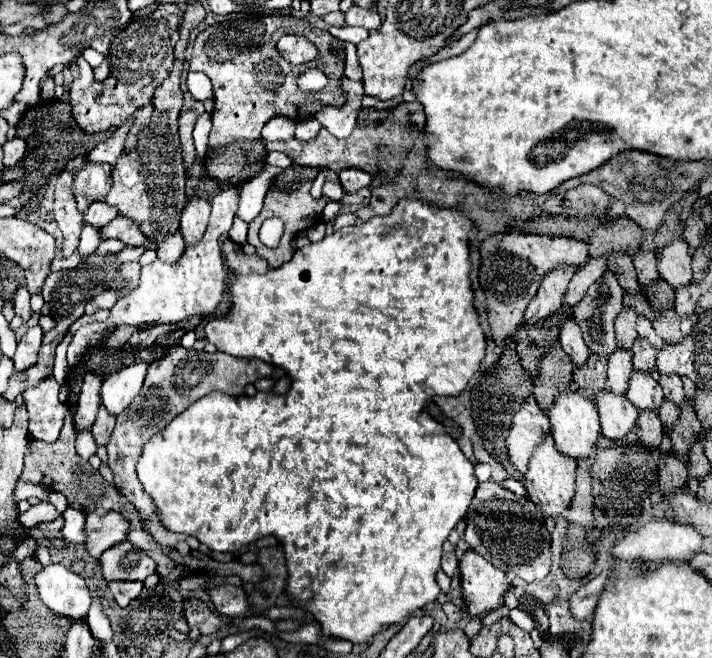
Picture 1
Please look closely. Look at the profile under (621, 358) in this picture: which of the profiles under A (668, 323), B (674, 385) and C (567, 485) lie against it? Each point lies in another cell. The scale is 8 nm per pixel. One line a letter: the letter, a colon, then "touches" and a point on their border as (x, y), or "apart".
A: apart
B: apart
C: apart

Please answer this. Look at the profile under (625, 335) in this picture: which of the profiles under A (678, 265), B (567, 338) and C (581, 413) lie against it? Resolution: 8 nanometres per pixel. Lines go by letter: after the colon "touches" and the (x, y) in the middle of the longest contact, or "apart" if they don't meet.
A: apart
B: apart
C: apart

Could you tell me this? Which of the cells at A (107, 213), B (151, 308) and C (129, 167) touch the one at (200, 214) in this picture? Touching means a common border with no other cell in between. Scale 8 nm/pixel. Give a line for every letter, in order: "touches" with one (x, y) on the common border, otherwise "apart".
A: apart
B: touches (205, 228)
C: touches (181, 214)

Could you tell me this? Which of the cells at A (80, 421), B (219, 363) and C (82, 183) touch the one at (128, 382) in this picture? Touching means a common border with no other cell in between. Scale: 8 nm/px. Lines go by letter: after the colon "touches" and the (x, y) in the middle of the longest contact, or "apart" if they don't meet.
A: touches (98, 392)
B: touches (138, 393)
C: apart

